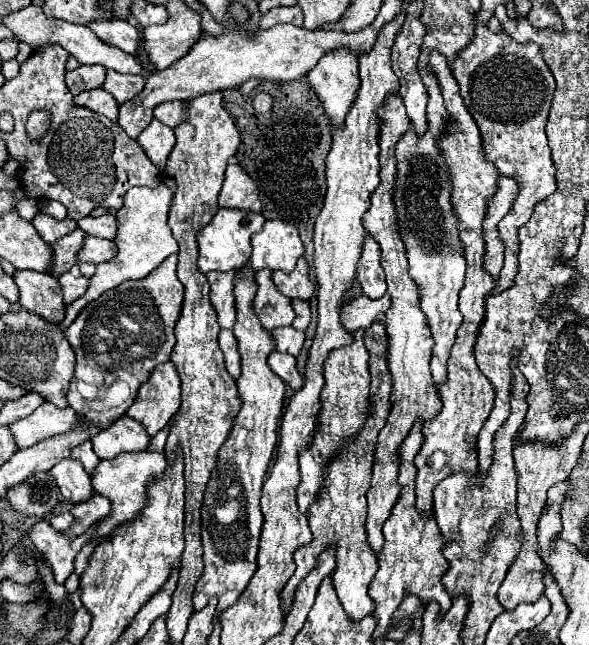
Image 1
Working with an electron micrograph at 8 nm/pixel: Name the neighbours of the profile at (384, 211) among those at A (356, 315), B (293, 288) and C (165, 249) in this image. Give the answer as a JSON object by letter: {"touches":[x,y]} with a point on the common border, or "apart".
{"A":{"touches":[390,302]},"B":"apart","C":"apart"}

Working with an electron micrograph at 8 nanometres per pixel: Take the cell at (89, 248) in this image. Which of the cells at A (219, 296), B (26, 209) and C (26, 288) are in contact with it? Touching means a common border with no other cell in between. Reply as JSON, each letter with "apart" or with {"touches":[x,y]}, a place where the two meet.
{"A":"apart","B":"apart","C":"apart"}

